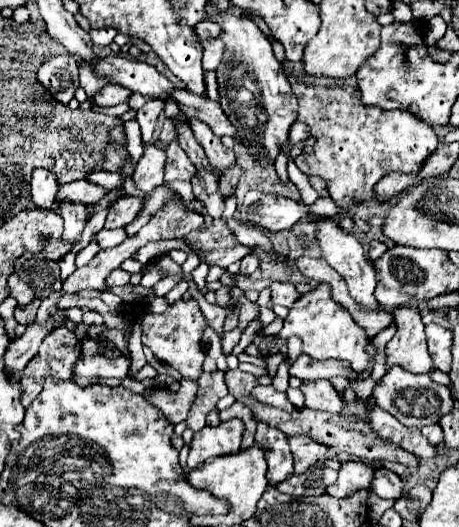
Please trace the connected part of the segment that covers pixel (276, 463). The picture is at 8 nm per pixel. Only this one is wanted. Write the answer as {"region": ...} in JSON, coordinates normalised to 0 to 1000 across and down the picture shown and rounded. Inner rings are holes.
{"region":[[[564,801],[556,839],[577,854],[577,869],[582,869],[582,880],[586,880],[586,892],[582,892],[586,918],[599,922],[599,918],[617,915],[621,907],[630,907],[634,896],[625,896],[625,892],[634,892],[638,869],[634,869],[625,827],[612,816],[573,808]]]}

